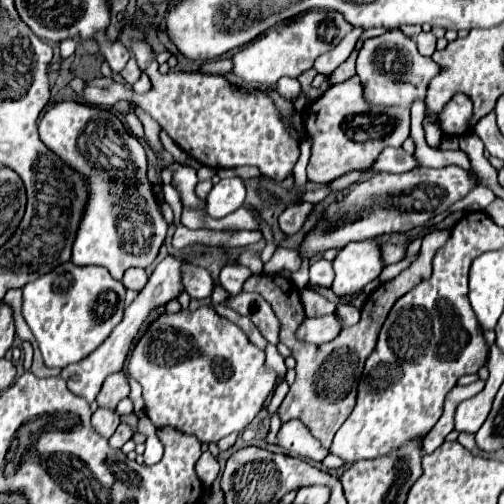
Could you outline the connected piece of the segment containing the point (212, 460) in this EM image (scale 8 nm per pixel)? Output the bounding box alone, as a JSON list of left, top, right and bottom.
[196,451,220,487]

